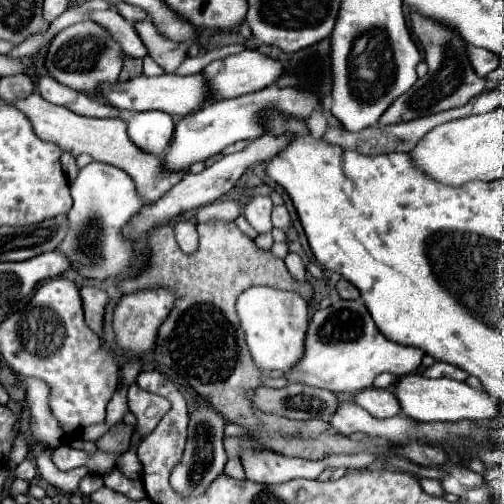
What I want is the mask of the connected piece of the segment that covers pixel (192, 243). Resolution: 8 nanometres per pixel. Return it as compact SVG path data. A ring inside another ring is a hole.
M178 222L174 226L174 234L176 234L180 250L184 250L184 252L196 252L198 250L196 224L192 224L192 222Z

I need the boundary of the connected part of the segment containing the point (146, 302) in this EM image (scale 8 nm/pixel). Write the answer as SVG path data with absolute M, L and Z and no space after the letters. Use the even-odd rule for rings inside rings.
M144 290L122 296L114 310L114 332L118 346L130 352L132 356L142 356L150 352L156 344L158 328L172 310L172 306L174 306L174 294L170 290Z

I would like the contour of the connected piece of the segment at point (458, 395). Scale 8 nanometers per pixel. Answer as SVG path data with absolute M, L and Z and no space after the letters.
M406 374L396 382L394 390L400 408L406 416L418 422L456 422L456 420L492 420L498 418L502 408L494 396L484 390L474 390L466 382L450 378L424 378L422 374Z

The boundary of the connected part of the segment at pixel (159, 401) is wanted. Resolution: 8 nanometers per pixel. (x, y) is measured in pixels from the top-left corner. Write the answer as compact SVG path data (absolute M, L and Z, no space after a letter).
M132 382L128 386L128 406L130 406L130 412L138 420L140 438L150 434L156 428L156 424L160 422L160 418L170 410L168 400L164 400L162 396L150 394L146 390L140 390L136 382Z

